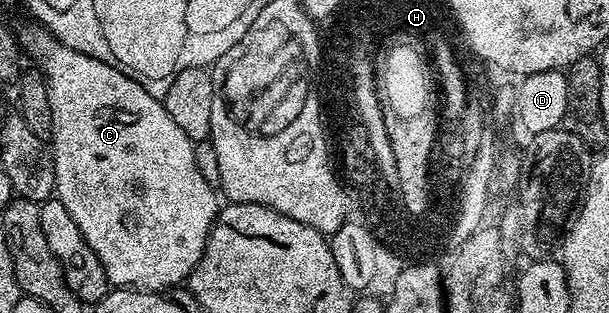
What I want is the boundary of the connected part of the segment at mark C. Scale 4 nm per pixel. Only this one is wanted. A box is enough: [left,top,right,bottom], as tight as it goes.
[18,23,218,293]

